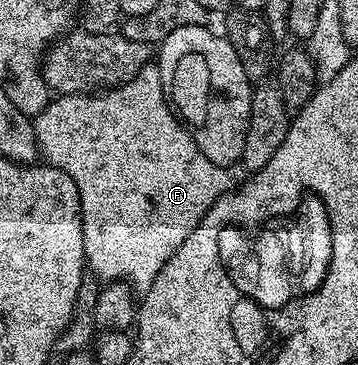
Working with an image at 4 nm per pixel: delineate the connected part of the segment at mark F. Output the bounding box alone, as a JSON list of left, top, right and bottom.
[32,65,247,288]

